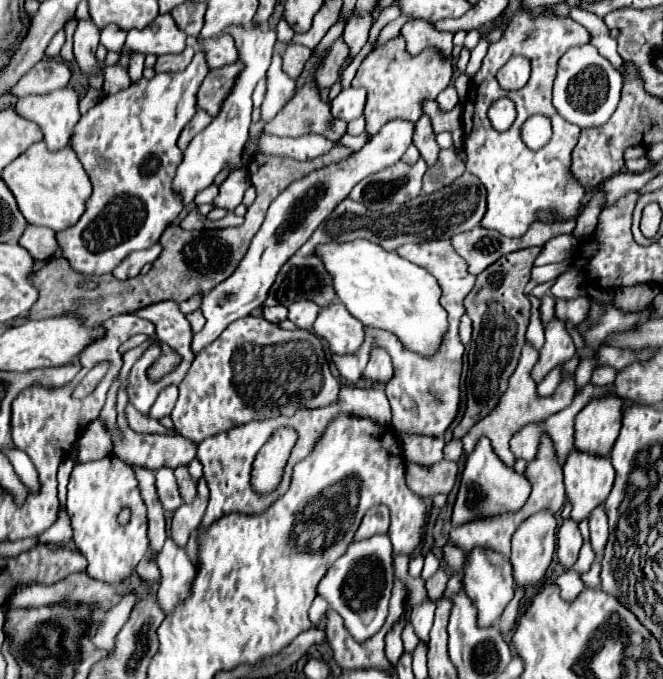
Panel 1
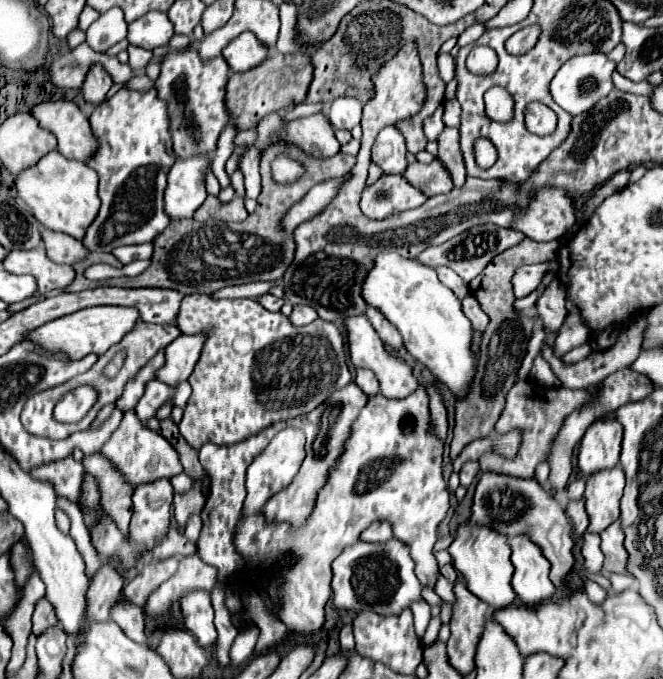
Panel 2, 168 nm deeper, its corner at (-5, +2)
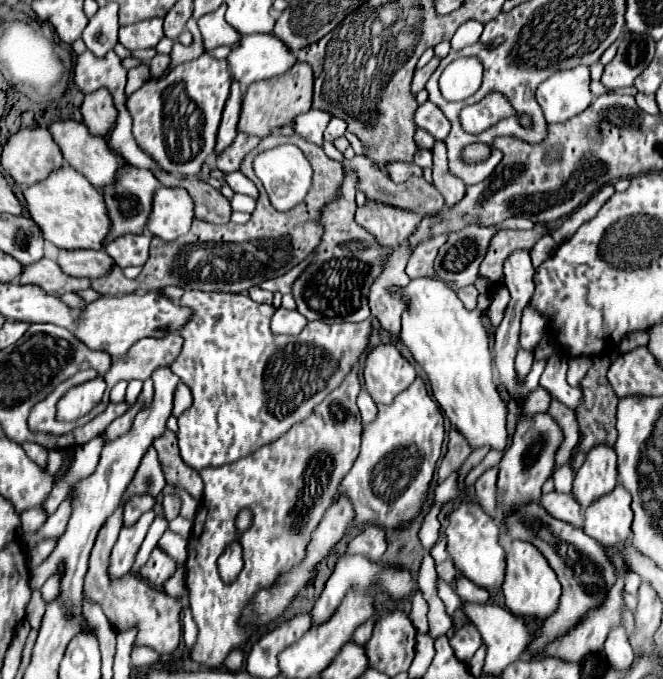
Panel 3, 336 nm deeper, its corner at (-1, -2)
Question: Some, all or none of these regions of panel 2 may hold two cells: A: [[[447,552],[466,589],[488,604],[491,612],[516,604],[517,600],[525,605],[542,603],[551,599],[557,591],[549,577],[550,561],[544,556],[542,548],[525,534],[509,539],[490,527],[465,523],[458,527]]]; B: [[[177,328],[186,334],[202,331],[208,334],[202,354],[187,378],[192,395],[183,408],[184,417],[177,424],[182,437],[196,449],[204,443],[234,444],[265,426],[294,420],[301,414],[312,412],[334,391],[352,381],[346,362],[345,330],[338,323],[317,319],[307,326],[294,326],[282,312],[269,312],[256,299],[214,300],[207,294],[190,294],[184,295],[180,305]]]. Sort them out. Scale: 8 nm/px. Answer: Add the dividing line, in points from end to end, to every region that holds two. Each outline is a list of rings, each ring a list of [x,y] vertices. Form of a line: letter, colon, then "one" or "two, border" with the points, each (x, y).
A: two, border (509, 539), (510, 563), (514, 568), (510, 576), (510, 584), (518, 599)
B: one

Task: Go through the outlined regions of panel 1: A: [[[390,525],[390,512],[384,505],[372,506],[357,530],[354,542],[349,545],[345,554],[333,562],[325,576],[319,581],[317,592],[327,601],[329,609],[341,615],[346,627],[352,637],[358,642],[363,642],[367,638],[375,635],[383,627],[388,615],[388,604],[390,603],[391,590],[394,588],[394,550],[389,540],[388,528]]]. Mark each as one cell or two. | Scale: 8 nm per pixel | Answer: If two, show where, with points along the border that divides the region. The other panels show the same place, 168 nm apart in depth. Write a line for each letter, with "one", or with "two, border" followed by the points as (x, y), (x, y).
A: two, border (386, 534), (378, 533), (368, 538), (354, 541)

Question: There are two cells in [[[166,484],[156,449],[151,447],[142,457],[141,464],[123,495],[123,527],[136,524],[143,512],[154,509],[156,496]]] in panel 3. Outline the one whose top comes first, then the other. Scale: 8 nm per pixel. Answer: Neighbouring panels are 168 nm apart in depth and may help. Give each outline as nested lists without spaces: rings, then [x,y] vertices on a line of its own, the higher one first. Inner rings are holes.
[[[151,447],[149,452],[142,457],[141,464],[130,481],[122,502],[137,494],[151,494],[156,497],[162,492],[166,484],[156,449]]]
[[[137,494],[122,502],[122,523],[123,527],[136,524],[143,512],[154,509],[157,498],[151,494]]]

